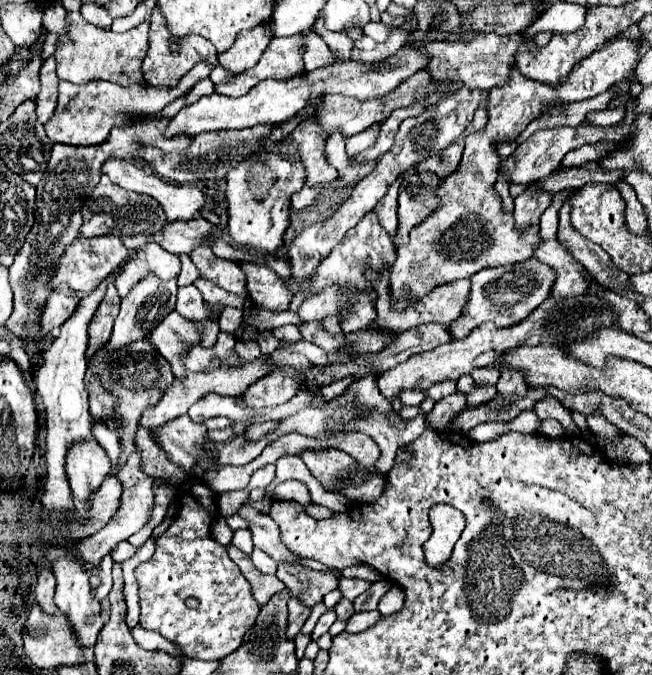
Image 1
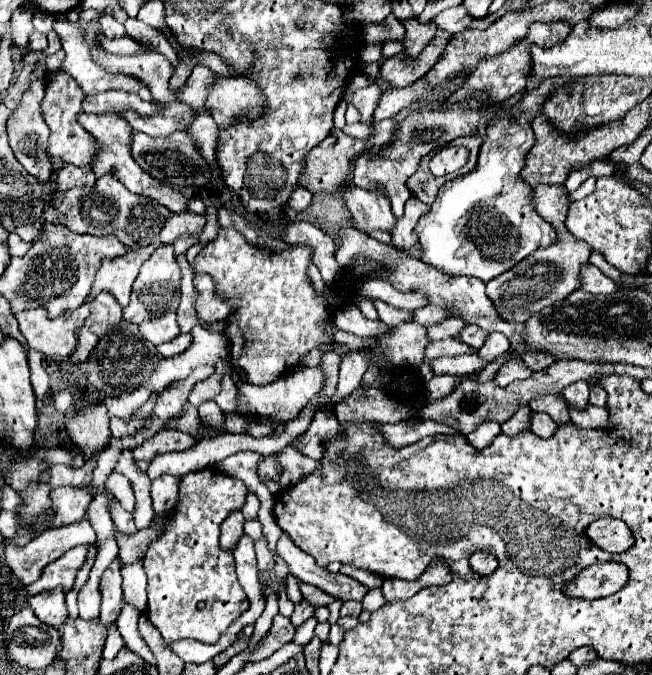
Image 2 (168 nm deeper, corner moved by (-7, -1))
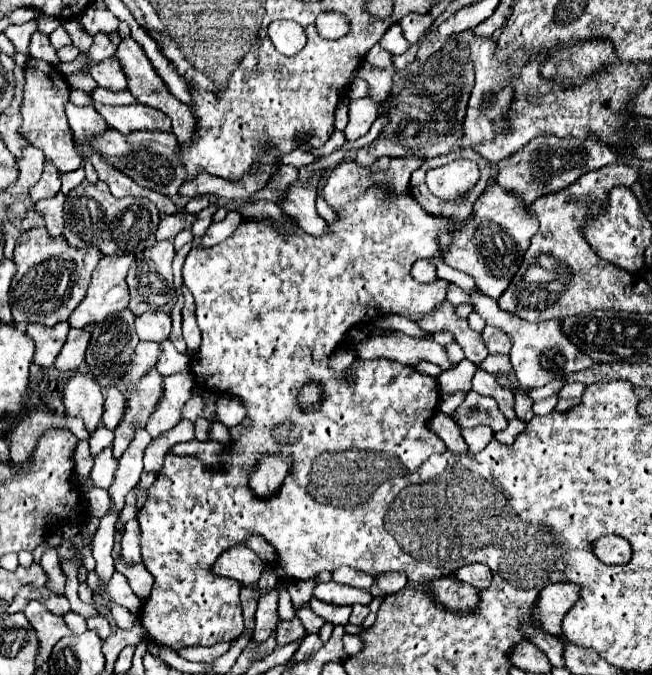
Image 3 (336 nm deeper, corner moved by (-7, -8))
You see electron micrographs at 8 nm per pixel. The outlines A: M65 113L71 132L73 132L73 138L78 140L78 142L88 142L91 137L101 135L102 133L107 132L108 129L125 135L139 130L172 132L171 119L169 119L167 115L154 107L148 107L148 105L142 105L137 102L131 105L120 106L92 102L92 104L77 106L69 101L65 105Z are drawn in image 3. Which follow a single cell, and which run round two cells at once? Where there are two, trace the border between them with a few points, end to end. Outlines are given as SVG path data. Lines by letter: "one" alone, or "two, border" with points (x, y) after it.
A: two, border (92, 104), (100, 116), (108, 128)

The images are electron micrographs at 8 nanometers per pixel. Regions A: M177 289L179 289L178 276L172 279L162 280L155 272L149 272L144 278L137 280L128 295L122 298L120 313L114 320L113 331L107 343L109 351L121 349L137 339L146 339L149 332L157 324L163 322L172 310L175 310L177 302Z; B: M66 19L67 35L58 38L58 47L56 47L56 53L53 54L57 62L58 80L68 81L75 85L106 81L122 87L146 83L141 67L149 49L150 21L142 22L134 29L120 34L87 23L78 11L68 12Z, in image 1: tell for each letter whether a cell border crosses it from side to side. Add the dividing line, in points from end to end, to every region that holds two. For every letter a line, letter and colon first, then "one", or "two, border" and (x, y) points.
A: one
B: one

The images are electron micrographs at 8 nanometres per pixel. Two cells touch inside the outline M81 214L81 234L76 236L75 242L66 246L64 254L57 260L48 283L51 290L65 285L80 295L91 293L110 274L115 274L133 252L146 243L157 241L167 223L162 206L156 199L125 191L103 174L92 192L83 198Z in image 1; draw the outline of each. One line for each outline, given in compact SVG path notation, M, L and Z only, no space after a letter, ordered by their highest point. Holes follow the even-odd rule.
M103 174L92 192L83 198L81 214L83 222L80 232L83 237L92 238L114 234L132 253L146 243L157 241L159 233L167 223L162 206L156 202L156 199L149 195L125 191Z
M79 234L75 242L66 246L64 254L57 260L57 266L54 267L54 272L50 276L48 287L54 290L65 285L80 295L89 294L98 288L110 274L115 274L131 254L132 252L114 234L92 238Z

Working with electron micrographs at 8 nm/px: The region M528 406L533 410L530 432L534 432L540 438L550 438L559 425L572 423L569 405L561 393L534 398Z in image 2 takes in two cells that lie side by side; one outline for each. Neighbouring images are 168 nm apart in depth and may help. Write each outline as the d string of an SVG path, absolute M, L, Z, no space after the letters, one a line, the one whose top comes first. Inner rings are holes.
M559 394L543 395L531 400L529 405L534 412L548 414L557 425L572 423L569 412L569 405L566 404L564 396Z
M543 412L532 413L530 432L534 432L536 436L540 438L550 438L550 436L555 434L558 428L559 425L557 425L548 414Z

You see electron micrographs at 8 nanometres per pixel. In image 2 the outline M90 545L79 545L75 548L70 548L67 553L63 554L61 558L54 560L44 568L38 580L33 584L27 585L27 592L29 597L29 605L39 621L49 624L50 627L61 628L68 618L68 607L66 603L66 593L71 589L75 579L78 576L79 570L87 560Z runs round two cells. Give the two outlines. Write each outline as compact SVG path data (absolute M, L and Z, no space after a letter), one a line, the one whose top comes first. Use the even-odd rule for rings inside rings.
M79 545L70 548L61 558L54 560L44 568L38 580L33 584L27 585L28 595L37 595L46 590L56 587L63 587L67 593L75 583L79 570L87 560L90 545Z
M63 587L32 595L29 597L28 603L39 621L49 624L50 627L60 629L68 618L66 593L63 591Z

